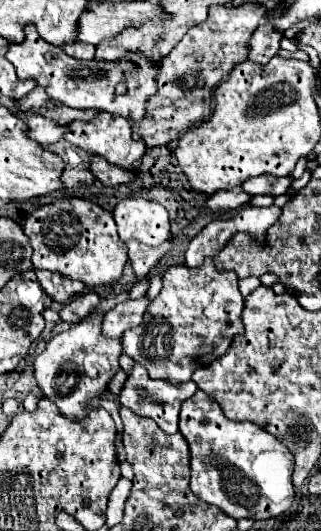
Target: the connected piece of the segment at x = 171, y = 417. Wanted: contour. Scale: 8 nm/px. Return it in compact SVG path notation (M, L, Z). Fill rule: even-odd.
M134 364L132 372L128 374L120 396L116 396L116 404L118 406L126 406L132 412L152 418L164 432L174 434L178 432L178 414L180 414L180 406L184 400L188 400L190 396L194 396L194 392L198 390L198 386L188 380L186 384L166 384L166 380L150 380L150 376L146 376L146 368L142 368L140 364Z

